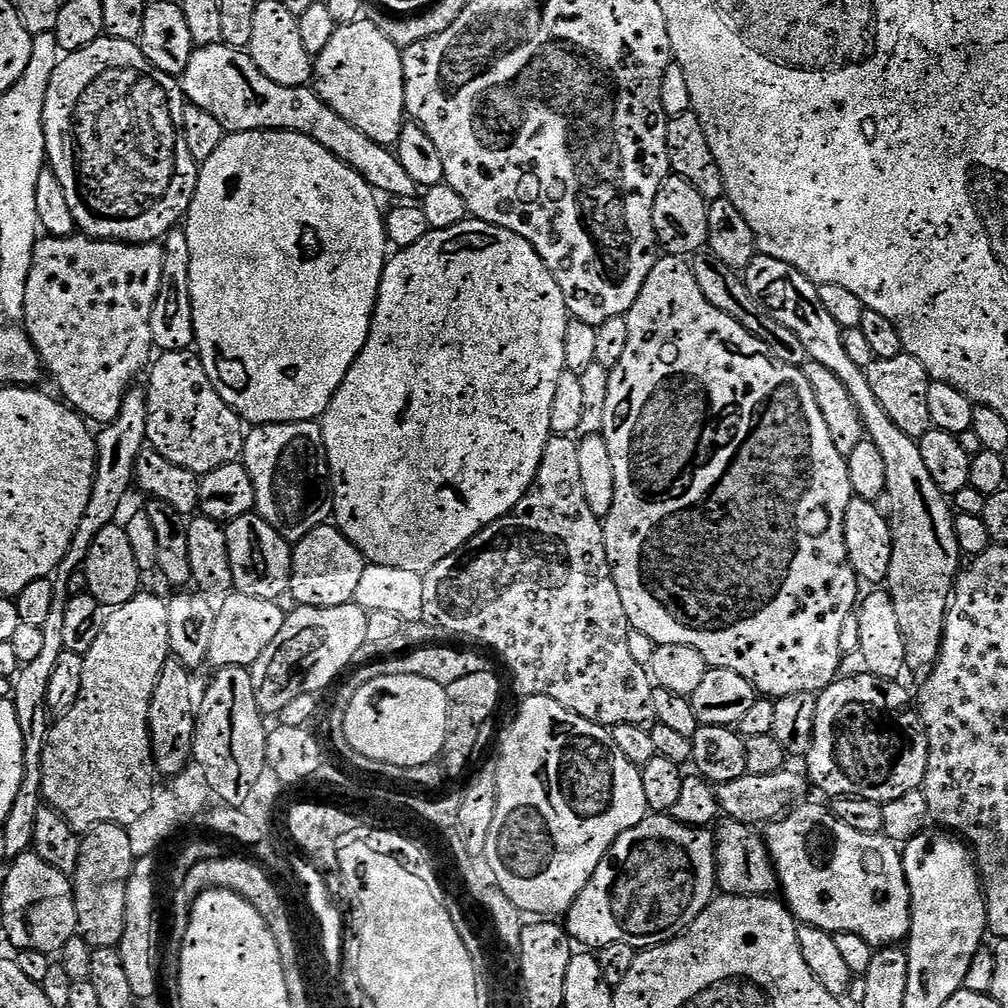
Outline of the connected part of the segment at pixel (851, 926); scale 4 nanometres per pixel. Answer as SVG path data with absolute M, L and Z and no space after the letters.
M801 802L791 812L767 825L766 843L776 868L783 903L801 925L809 924L833 934L849 932L871 941L872 936L897 936L904 942L912 931L912 895L904 873L901 849L883 834L862 834L846 826L827 803Z

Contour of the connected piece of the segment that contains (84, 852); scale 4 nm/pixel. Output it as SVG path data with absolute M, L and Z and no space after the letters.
M100 824L80 841L80 857L76 875L71 877L76 895L76 926L79 935L92 950L116 948L126 922L126 890L132 866L137 861L131 852L128 828L119 824Z

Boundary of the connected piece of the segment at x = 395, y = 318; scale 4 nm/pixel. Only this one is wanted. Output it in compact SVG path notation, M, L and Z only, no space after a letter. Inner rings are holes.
M469 218L462 222L458 222L458 226L433 228L418 242L414 242L414 246L399 249L399 251L385 263L382 282L380 283L380 293L376 299L376 312L372 315L372 329L368 335L366 346L358 354L354 366L350 366L350 370L346 374L342 386L334 394L330 406L324 411L322 417L324 449L328 455L328 471L332 473L331 486L332 495L334 497L334 520L346 539L348 539L358 551L363 552L365 561L381 564L382 566L398 566L402 570L414 570L421 574L427 573L429 568L433 568L438 562L442 562L442 558L454 554L458 549L462 548L466 542L470 542L470 538L474 538L478 535L483 528L490 526L498 518L508 515L509 512L513 512L518 506L520 499L530 491L532 484L536 481L536 475L540 469L544 451L546 450L549 440L551 440L554 435L551 426L551 414L554 411L555 394L558 391L559 379L562 378L566 371L566 330L568 329L570 317L568 314L568 307L564 301L564 295L556 280L548 280L548 284L552 284L552 304L544 304L544 312L552 312L552 316L544 316L544 320L552 320L552 324L536 324L536 320L540 320L540 316L524 316L524 304L504 304L504 300L508 300L508 296L496 296L496 252L500 252L500 260L504 260L504 248L496 248L496 236L500 236L500 244L504 244L504 240L508 240L508 244L516 244L516 248L520 248L520 256L508 256L508 260L512 260L512 264L516 264L516 260L524 260L524 252L528 252L528 260L532 260L532 264L536 264L536 268L540 268L543 258L536 253L534 246L526 238L522 238L518 234L514 234L505 228L494 226L485 220L477 220L475 218ZM512 308L516 308L516 316L508 316L508 312L512 312Z

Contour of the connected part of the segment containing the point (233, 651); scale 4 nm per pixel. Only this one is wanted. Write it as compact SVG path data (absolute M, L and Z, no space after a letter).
M233 591L231 594L225 595L223 597L224 605L219 605L216 621L214 622L214 634L212 634L210 641L209 654L207 658L207 663L209 665L213 664L213 669L220 669L224 667L242 667L247 669L249 666L256 663L257 658L260 657L262 653L266 650L266 646L270 646L270 642L274 642L274 638L278 638L278 630L282 630L282 626L284 625L284 617L286 615L285 609L280 609L281 606L277 601L267 600L266 598L254 598L250 594L242 594L241 592Z

